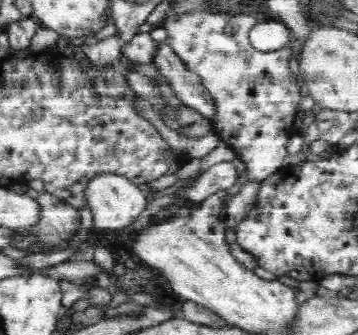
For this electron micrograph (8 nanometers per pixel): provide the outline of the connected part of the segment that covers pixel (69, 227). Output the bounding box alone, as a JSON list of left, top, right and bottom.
[30,192,81,247]

